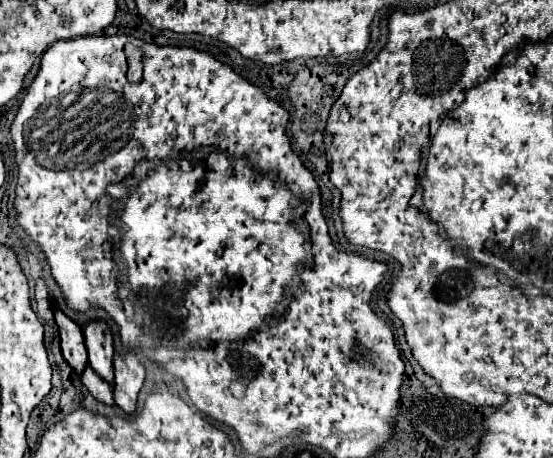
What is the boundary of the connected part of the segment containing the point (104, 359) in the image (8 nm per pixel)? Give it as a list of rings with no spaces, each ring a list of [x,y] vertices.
[[[93,320],[85,326],[87,358],[93,370],[113,386],[113,334],[105,322]]]

